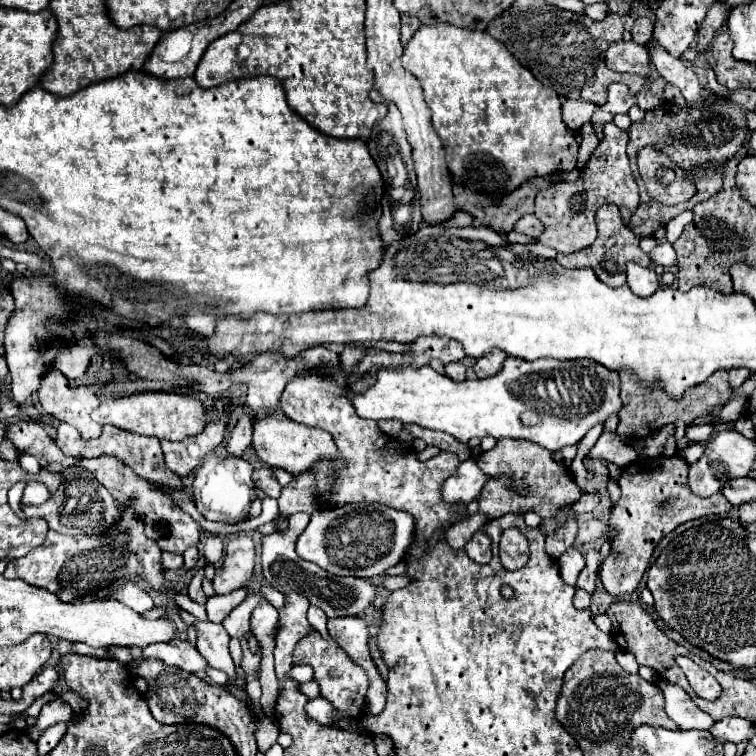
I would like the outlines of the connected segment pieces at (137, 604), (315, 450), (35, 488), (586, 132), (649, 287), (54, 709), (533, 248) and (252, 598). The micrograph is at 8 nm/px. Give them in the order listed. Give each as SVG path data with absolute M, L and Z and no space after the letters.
M126 583L112 597L120 599L120 603L132 607L136 613L146 613L146 611L150 611L154 607L152 597L144 589L140 589L136 583Z
M274 411L270 415L256 419L252 445L256 449L258 459L266 461L270 467L286 469L292 475L298 475L302 471L312 469L322 459L336 459L338 457L338 447L328 431L296 423L290 417L286 417L284 411Z
M30 481L24 489L24 497L22 497L22 505L26 503L44 503L48 499L50 491L42 481Z
M591 122L585 123L581 127L580 132L582 134L582 142L579 147L578 159L576 164L576 168L578 168L579 170L584 167L589 159L589 156L593 153L594 149L596 149L599 144L599 139L595 134Z
M630 261L626 273L628 273L628 287L640 297L650 297L660 287L658 275L654 273L652 267L640 267L638 263Z
M54 699L42 707L38 715L38 723L34 727L28 727L26 733L36 741L40 737L40 731L44 731L44 727L50 727L52 723L58 721L70 721L70 719L72 719L72 707L62 699Z
M539 243L527 244L529 251L538 257L543 257L547 259L555 259L557 251L553 248L542 246Z
M254 593L248 595L226 619L224 619L224 629L228 631L230 637L240 639L246 631L250 631L250 615L254 611L254 607L264 599L262 593Z

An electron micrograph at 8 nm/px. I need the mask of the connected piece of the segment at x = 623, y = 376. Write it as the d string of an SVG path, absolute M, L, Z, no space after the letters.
M624 371L624 373L620 373L620 397L624 403L624 415L620 415L618 433L632 437L632 439L640 439L640 437L646 439L646 437L650 437L650 433L660 431L660 427L666 423L684 421L688 425L696 417L718 411L722 405L726 405L728 397L730 397L730 387L728 387L726 371L716 371L716 375L710 375L704 383L688 389L680 401L674 401L674 399L668 399L668 395L664 395L664 391L648 391L644 387L640 387L640 383L636 383L636 379L632 379L632 377L628 379L628 373Z

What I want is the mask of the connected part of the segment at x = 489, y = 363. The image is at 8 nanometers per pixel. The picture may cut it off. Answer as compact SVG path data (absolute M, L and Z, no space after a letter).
M490 351L488 355L484 355L484 359L478 359L476 365L474 365L474 371L476 371L478 379L496 375L496 373L502 369L506 357L508 357L508 355L504 355L504 351Z

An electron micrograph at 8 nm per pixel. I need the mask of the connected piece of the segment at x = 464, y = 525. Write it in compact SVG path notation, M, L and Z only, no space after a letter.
M472 515L470 519L462 519L458 523L454 523L448 531L446 531L446 543L452 545L452 549L462 549L464 543L470 539L470 535L480 527L482 523L482 515Z

